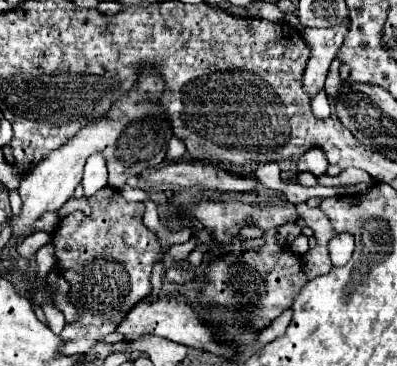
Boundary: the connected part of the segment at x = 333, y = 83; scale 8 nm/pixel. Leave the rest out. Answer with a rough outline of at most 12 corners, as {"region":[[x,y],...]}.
{"region":[[333,60],[325,82],[325,92],[337,96],[341,90],[339,60]]}

